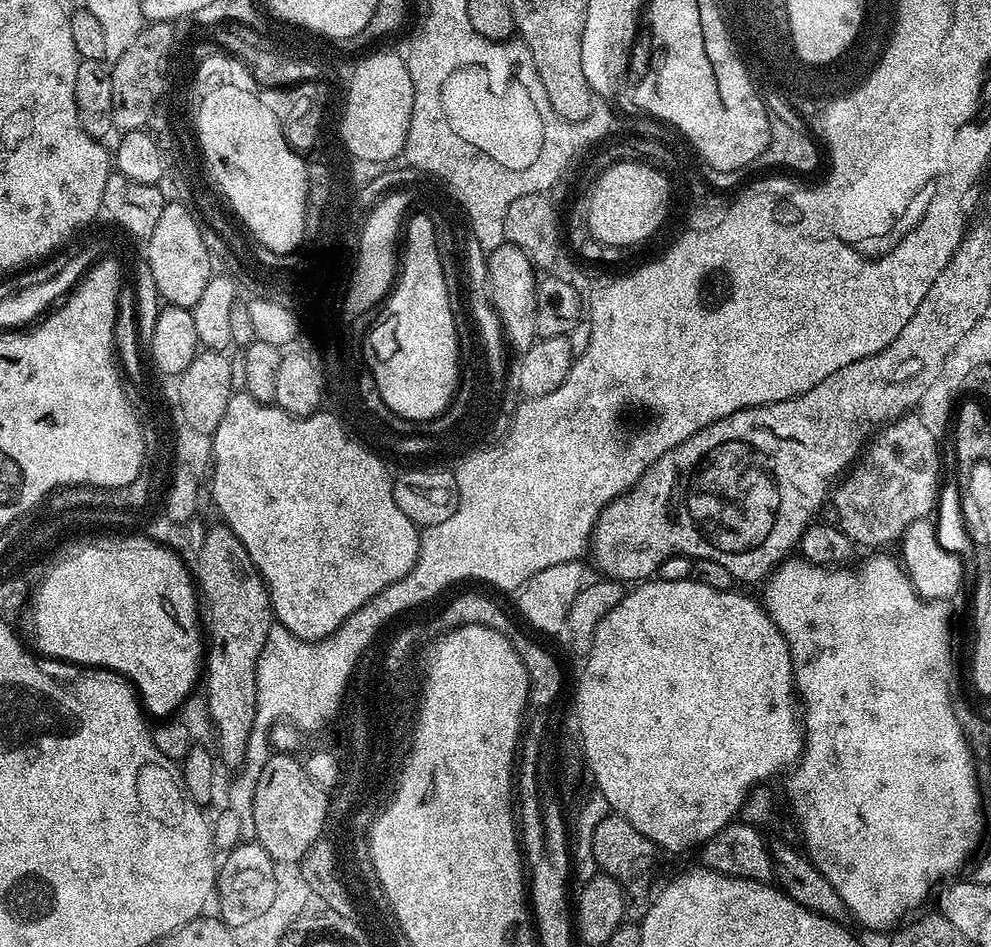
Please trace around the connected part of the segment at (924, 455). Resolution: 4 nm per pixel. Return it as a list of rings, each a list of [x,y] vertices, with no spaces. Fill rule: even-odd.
[[[894,420],[891,424],[883,425],[867,441],[862,458],[851,465],[850,471],[835,485],[831,493],[830,500],[838,508],[839,529],[852,540],[854,545],[860,548],[861,546],[872,548],[868,550],[880,550],[883,549],[880,548],[883,544],[888,544],[891,540],[899,541],[904,531],[914,522],[927,520],[933,515],[942,487],[940,458],[942,450],[933,448],[932,437],[925,432],[922,422],[904,420],[903,423],[899,423]]]

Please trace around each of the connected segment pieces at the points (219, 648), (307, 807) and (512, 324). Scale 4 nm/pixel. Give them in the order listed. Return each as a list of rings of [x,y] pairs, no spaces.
[[[219,527],[210,529],[204,541],[199,541],[200,565],[194,568],[194,576],[203,600],[202,620],[206,625],[208,716],[216,727],[219,763],[236,770],[243,765],[244,751],[254,726],[258,698],[256,667],[274,617],[268,588],[250,554],[246,554],[246,546],[242,546],[242,542],[228,527]]]
[[[272,754],[262,766],[258,786],[254,786],[252,817],[254,818],[254,840],[265,848],[277,865],[299,865],[307,854],[304,848],[317,837],[322,817],[323,790],[310,782],[303,763],[292,754]]]
[[[504,243],[493,252],[487,253],[487,291],[493,310],[503,328],[503,339],[509,349],[513,348],[516,354],[530,350],[537,342],[536,327],[536,286],[538,283],[537,269],[532,267],[530,258],[518,250],[518,246]]]

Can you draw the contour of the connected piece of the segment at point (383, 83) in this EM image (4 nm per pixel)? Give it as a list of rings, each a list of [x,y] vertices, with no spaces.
[[[372,52],[367,55],[367,63],[356,72],[355,83],[352,83],[352,98],[342,105],[340,123],[344,125],[344,140],[348,140],[348,148],[352,152],[360,152],[360,156],[368,156],[368,160],[384,160],[384,156],[392,156],[396,148],[400,148],[400,140],[404,140],[404,131],[408,128],[408,108],[412,108],[412,85],[407,59],[396,52]]]

